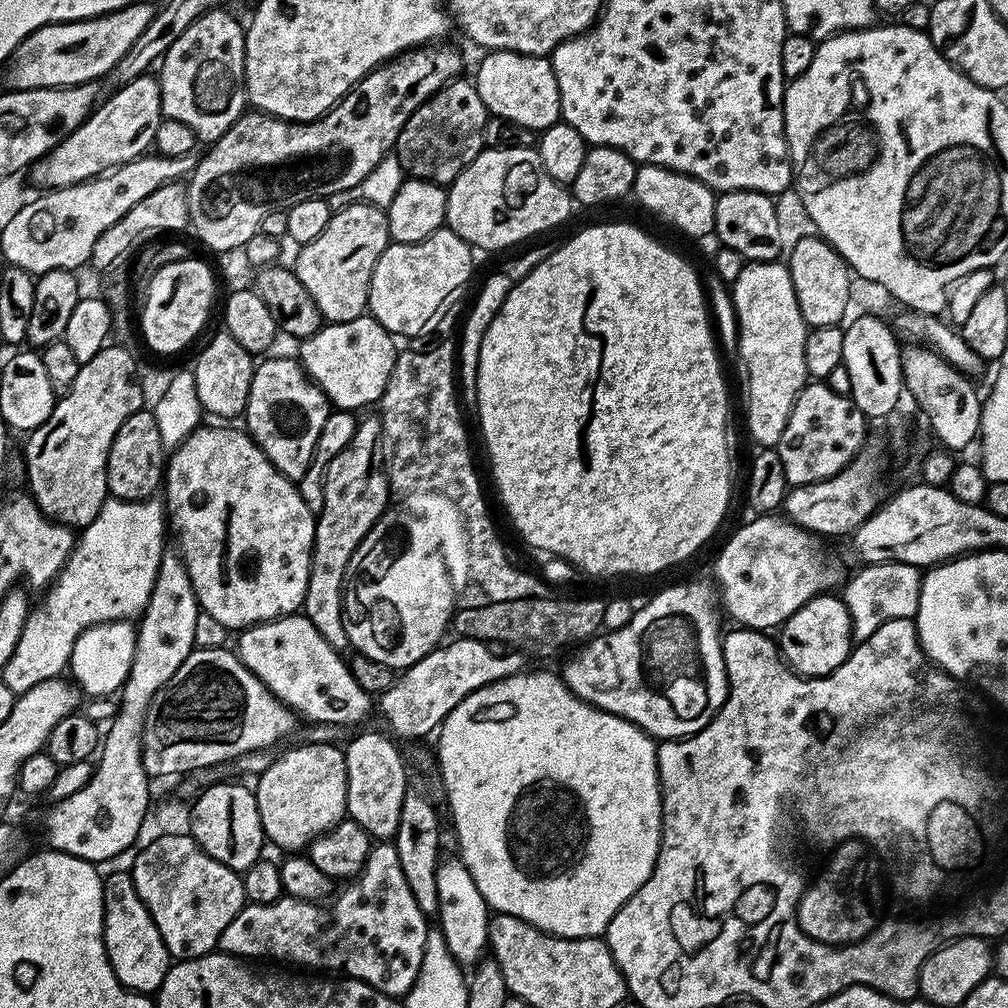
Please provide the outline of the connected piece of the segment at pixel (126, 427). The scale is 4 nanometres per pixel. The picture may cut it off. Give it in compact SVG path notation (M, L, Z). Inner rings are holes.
M141 410L130 414L114 434L106 462L109 497L117 500L151 500L161 491L166 479L166 449L158 430L155 411Z

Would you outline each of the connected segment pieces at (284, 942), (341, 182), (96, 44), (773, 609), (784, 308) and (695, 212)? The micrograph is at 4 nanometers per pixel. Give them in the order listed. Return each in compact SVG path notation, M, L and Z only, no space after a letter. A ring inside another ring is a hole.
M376 842L368 852L360 875L353 876L344 888L331 897L330 902L299 900L287 894L269 904L245 903L244 908L222 930L219 951L248 962L256 962L259 956L268 960L285 960L288 964L301 964L304 968L321 968L324 972L340 972L345 977L360 980L374 990L393 998L404 998L418 978L422 966L423 951L430 935L429 917L414 902L406 874L402 874L402 862L398 862L395 843Z
M433 42L425 44L419 48L413 48L406 52L401 52L398 56L393 56L387 64L380 64L373 72L367 74L359 80L353 88L348 91L339 102L328 111L328 113L319 120L310 120L307 122L293 122L290 120L279 120L277 116L269 116L259 110L248 110L240 115L233 122L228 130L216 143L207 149L205 156L202 155L196 161L196 169L190 174L190 179L186 184L188 194L188 219L190 221L191 231L196 231L196 236L208 248L213 248L213 253L219 254L226 250L233 250L234 247L244 247L249 242L252 235L258 232L262 218L266 218L266 214L277 210L287 210L292 205L305 200L311 196L319 196L327 198L333 196L336 192L342 190L350 190L354 186L358 186L358 182L362 182L362 178L366 178L366 174L370 174L370 170L374 170L374 166L378 166L378 162L382 162L382 158L389 155L395 149L396 139L402 130L402 126L406 126L406 122L410 118L410 114L414 114L414 110L418 110L418 106L422 106L431 96L438 90L442 90L447 84L451 84L453 80L461 75L460 72L464 68L464 60L460 57L460 52L456 48L451 48L448 42Z
M134 2L130 6L119 8L116 12L107 12L104 16L92 16L88 20L64 20L60 24L42 26L38 31L24 37L20 47L16 49L14 59L11 61L12 69L8 72L7 87L18 92L31 88L65 88L75 84L85 84L91 80L99 81L100 76L107 77L115 64L150 26L157 11L156 4Z
M760 514L752 520L749 524L744 524L724 545L720 548L720 553L716 556L716 580L714 579L715 587L718 589L718 604L722 609L723 615L728 616L733 621L733 625L742 628L755 628L757 630L776 630L781 624L786 622L786 618L790 618L790 614L794 614L806 602L810 602L816 596L827 593L829 590L836 590L845 583L846 571L836 560L831 560L826 553L820 549L821 541L817 539L811 532L807 532L805 528L799 528L797 524L792 523L791 520L785 518L780 514Z
M755 262L745 263L742 274L730 285L732 292L732 308L736 311L736 328L740 331L740 360L744 363L744 372L748 375L748 432L752 435L752 440L760 448L776 448L782 438L782 430L786 430L786 422L790 422L790 414L798 394L804 389L804 385L809 383L810 377L806 370L806 334L809 325L804 323L802 310L798 306L798 298L794 294L794 282L790 278L787 267L780 262L769 262L758 264Z
M641 164L636 169L636 177L632 183L632 192L636 200L648 212L661 216L668 224L673 224L680 232L688 236L704 236L715 229L714 206L717 193L708 188L701 180L675 172L662 166Z

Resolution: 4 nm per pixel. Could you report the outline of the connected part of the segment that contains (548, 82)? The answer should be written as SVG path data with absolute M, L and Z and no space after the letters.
M492 50L481 58L474 83L491 115L537 130L546 129L561 119L558 82L554 78L551 59Z

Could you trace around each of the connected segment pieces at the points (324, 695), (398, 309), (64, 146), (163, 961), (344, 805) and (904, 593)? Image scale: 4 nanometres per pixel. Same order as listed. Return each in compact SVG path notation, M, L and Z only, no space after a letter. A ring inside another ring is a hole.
M303 614L253 624L239 636L240 641L234 648L241 662L297 717L304 719L305 716L313 725L343 726L364 720L371 708L373 711L373 697L358 686L351 667L340 657L343 655L314 630Z
M441 226L422 242L389 243L370 278L367 311L393 337L415 338L437 319L440 307L467 286L472 276L472 255L472 245L447 226Z
M152 74L138 76L111 94L112 96L109 99L107 97L58 147L53 148L47 156L32 165L30 175L40 185L38 187L65 188L68 185L92 180L96 176L105 175L115 167L120 167L121 164L128 164L143 155L153 145L157 126L163 119L159 79Z
M131 871L112 872L104 881L104 945L112 963L114 974L121 984L141 994L155 994L160 991L170 967L170 957L150 918L150 910L142 902L132 881Z
M301 742L297 748L288 748L266 766L264 773L254 784L258 814L262 818L262 830L269 845L285 848L285 853L296 854L307 849L323 832L328 832L348 811L348 775L344 761L344 748L335 743L310 744Z
M869 564L847 577L842 588L842 599L850 614L852 639L859 642L870 638L878 626L898 618L915 617L922 579L921 569L909 564Z

